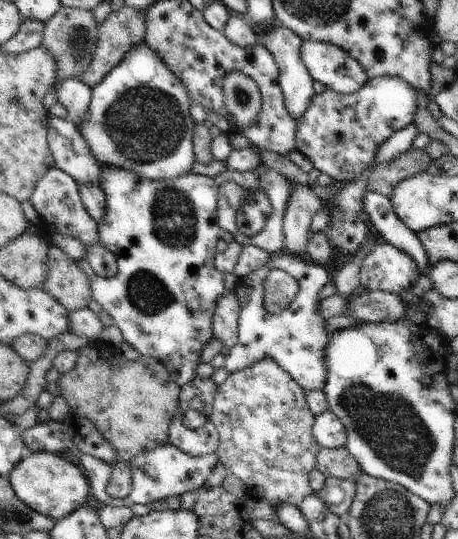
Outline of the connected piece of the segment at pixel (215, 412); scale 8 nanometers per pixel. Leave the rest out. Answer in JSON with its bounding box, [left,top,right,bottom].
[209,357,322,507]

